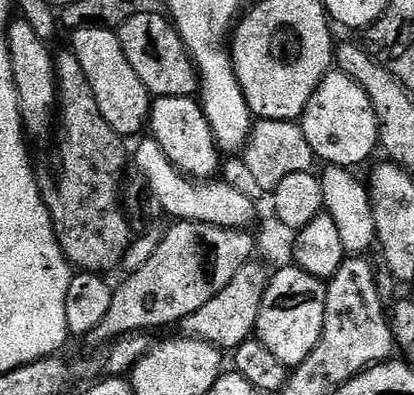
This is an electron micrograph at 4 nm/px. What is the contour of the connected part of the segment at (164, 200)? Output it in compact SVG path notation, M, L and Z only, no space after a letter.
M153 137L143 138L142 141L135 151L133 148L132 163L133 166L134 163L138 166L138 171L142 174L151 197L158 202L163 216L171 215L171 220L188 223L215 223L218 227L246 229L251 226L249 223L254 219L254 203L240 188L233 187L230 183L189 178L170 164Z

